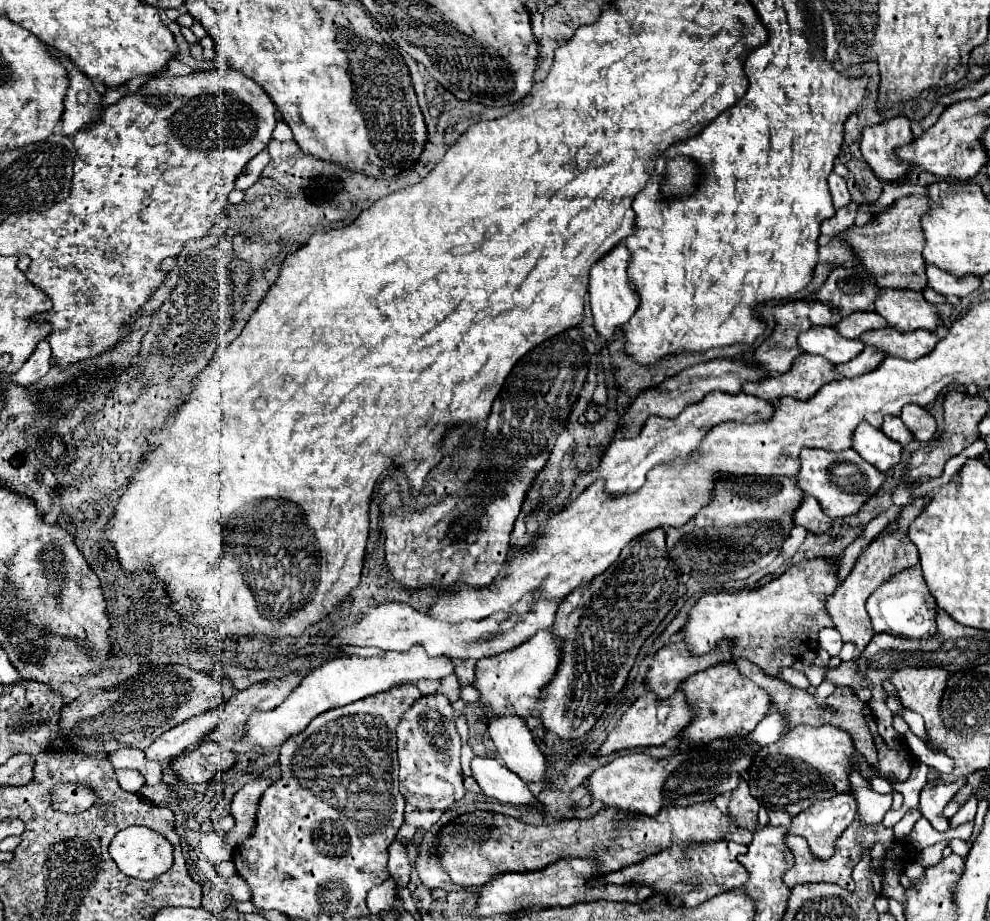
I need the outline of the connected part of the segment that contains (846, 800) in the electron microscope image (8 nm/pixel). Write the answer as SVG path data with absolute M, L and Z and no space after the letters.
M836 794L830 800L818 800L792 818L790 834L806 838L814 858L830 858L834 840L854 822L856 800L852 794Z

